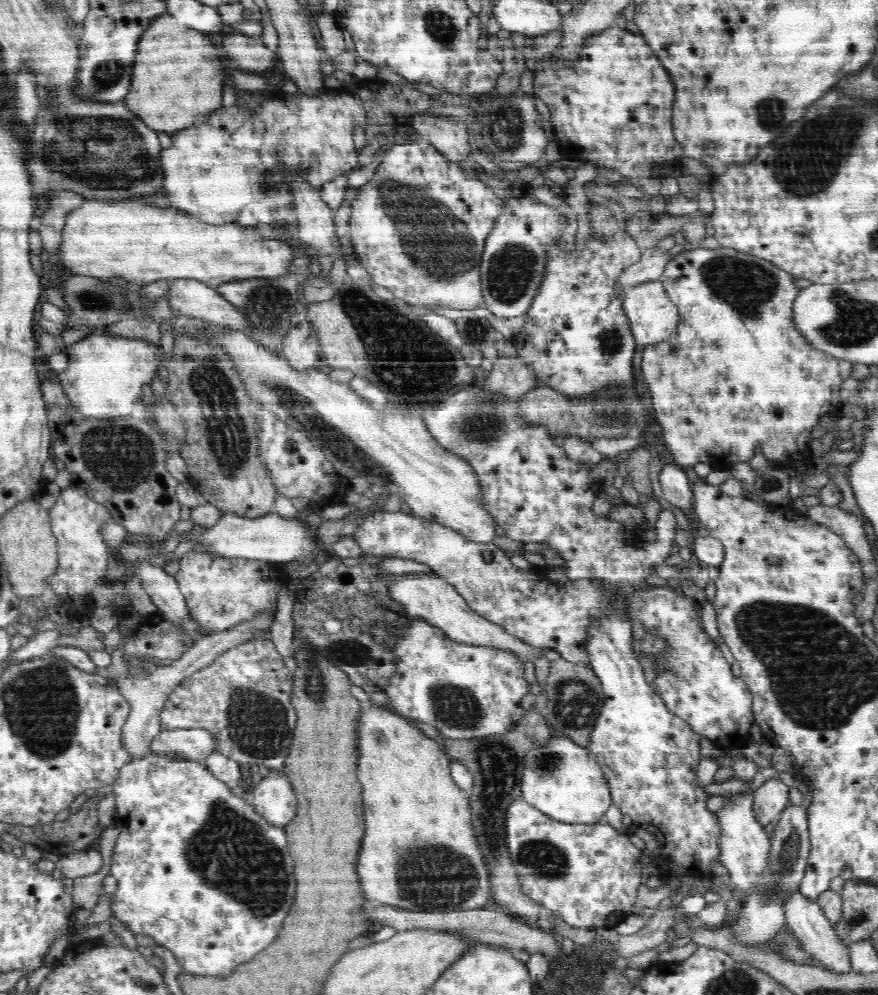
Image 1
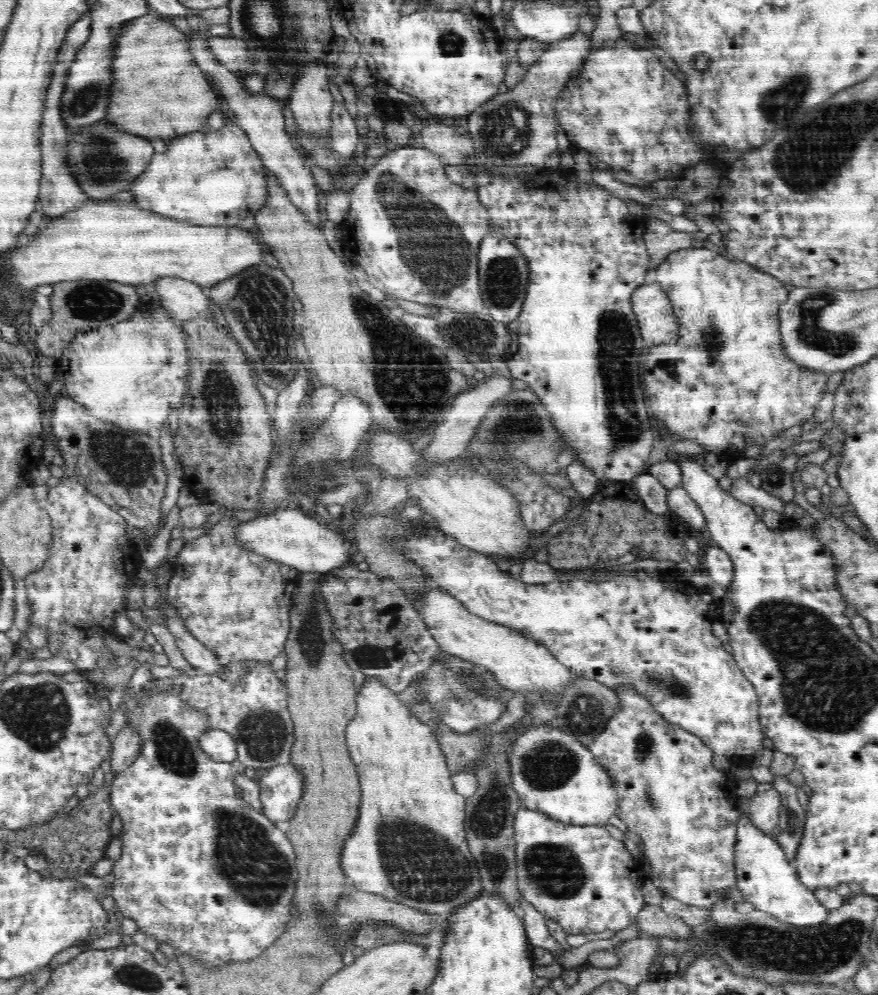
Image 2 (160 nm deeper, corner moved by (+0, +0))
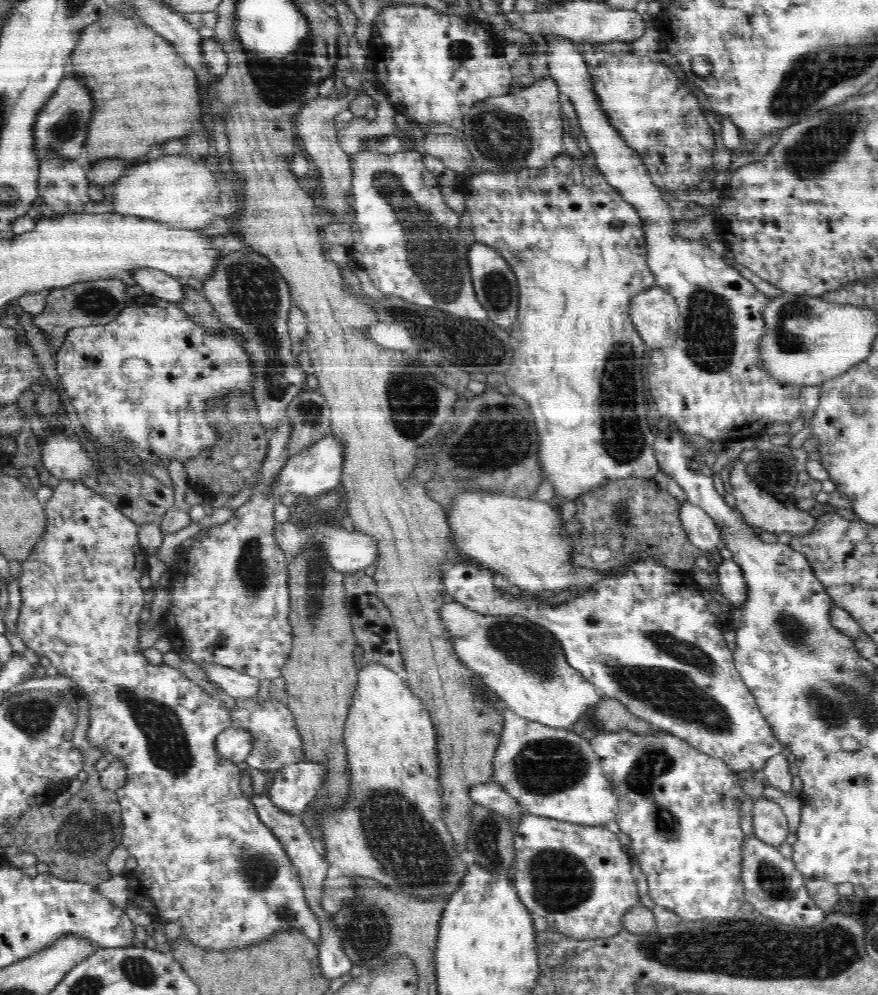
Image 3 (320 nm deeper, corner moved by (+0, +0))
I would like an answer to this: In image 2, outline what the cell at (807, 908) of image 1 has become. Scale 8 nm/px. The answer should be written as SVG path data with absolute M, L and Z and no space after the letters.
M743 812L736 828L734 860L737 887L745 900L752 902L756 909L797 927L816 928L828 918L829 910L802 884L796 868L788 861L776 839L754 826L753 821Z

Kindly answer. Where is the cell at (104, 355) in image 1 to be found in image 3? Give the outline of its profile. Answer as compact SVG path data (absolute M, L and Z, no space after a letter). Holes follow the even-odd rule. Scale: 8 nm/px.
M146 293L132 298L116 320L109 324L71 328L57 345L55 361L65 394L91 438L108 445L131 442L135 455L146 462L156 463L160 456L165 456L170 461L184 464L191 457L198 456L204 448L214 448L216 443L225 441L225 437L212 428L208 417L204 418L204 404L212 398L222 400L226 394L236 390L253 396L252 362L244 351L242 341L235 336L235 330L226 325L222 332L205 330L194 323L178 304ZM128 358L144 358L150 364L150 384L128 382L122 374L122 366Z

